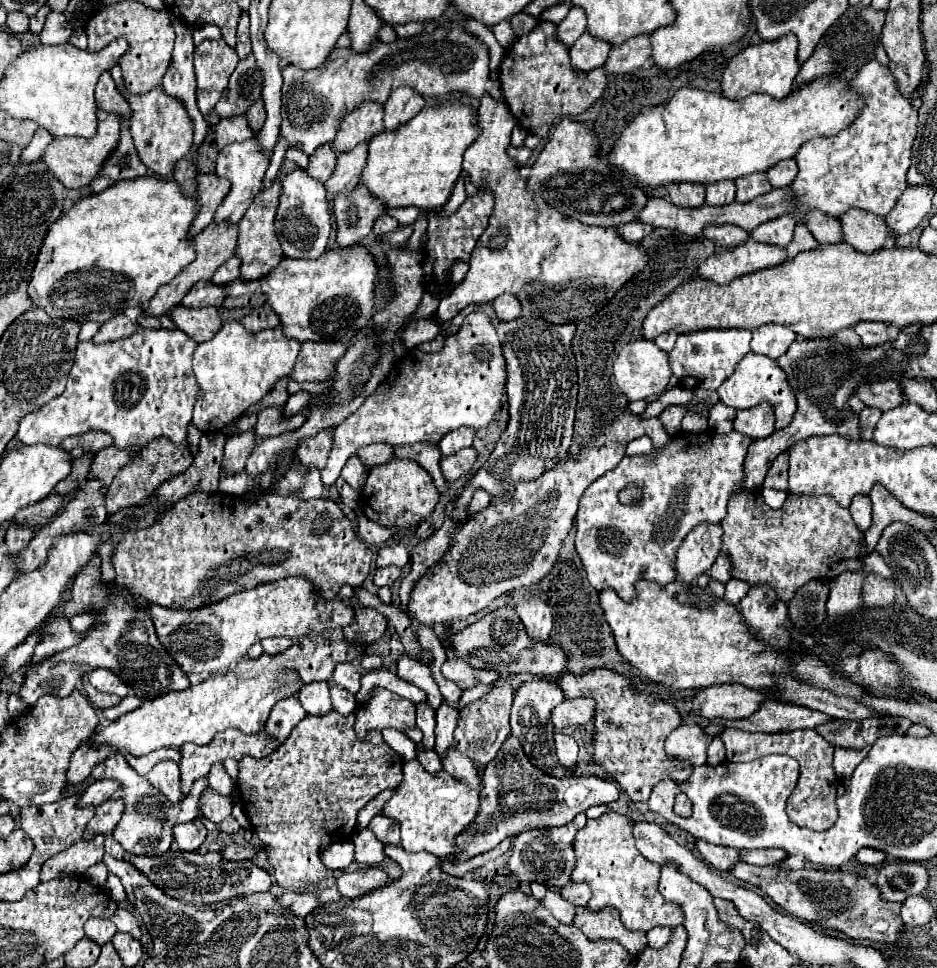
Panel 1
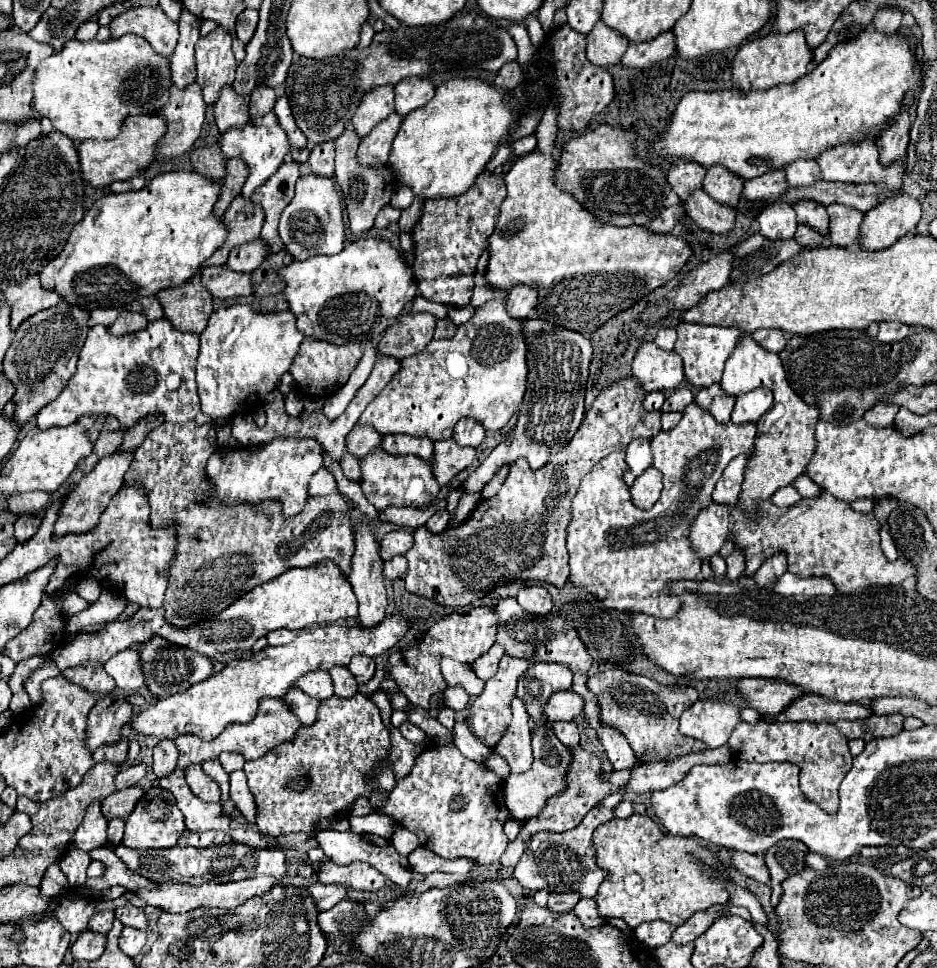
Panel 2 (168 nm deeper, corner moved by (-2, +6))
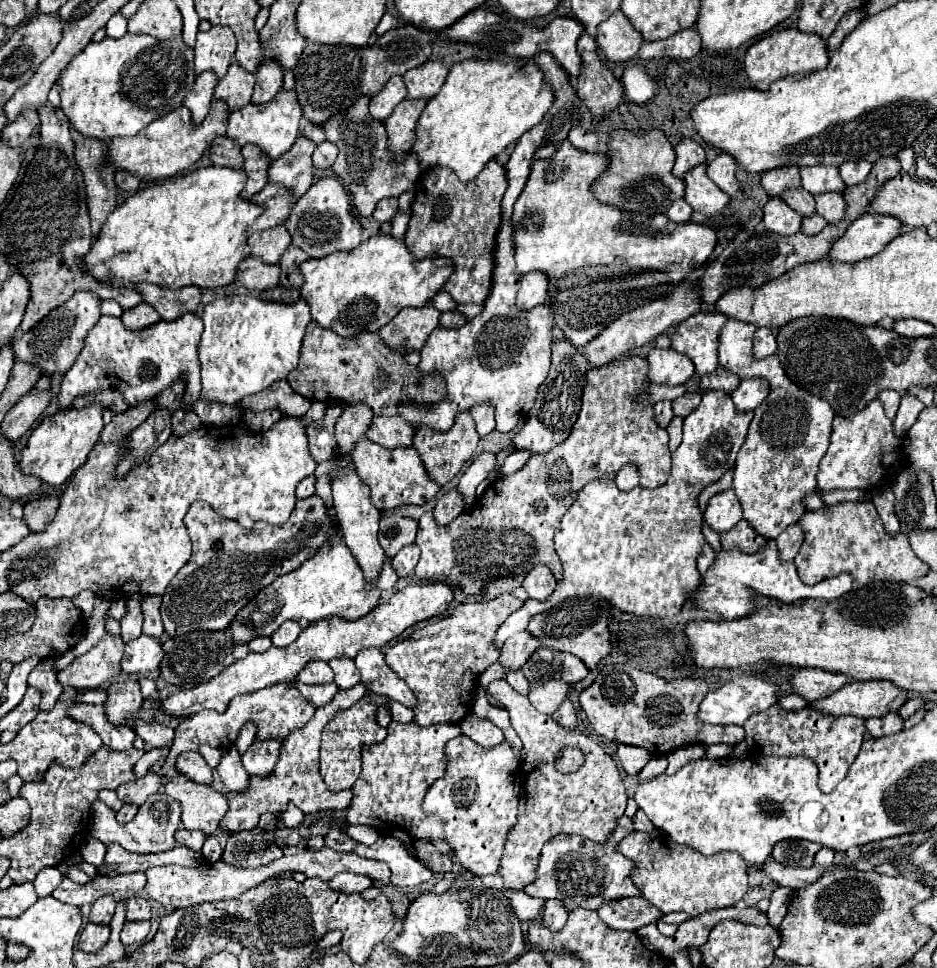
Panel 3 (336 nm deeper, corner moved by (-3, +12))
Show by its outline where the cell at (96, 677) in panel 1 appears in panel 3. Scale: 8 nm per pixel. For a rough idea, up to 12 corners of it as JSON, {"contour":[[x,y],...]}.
{"contour":[[159,638],[125,644],[125,674],[151,674],[165,658]]}

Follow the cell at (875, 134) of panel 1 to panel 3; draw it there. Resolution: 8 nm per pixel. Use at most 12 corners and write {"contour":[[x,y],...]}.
{"contour":[[847,162],[841,170],[845,184],[855,186],[867,178],[871,164]]}

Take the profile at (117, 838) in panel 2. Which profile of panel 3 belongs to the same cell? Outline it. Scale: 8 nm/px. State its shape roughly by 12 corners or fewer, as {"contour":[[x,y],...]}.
{"contour":[[123,804],[117,812],[119,824],[129,822],[137,814],[139,806]]}

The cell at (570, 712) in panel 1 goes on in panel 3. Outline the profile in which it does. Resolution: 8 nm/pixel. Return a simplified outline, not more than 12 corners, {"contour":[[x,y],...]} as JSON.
{"contour":[[561,680],[533,682],[531,704],[553,714],[569,696],[569,684]]}

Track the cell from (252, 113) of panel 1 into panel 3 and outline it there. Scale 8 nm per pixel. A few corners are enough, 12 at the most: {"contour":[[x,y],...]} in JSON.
{"contour":[[267,60],[255,72],[253,102],[269,102],[283,88],[283,68]]}

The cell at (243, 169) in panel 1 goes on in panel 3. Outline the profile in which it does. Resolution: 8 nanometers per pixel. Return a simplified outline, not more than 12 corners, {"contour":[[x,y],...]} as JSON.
{"contour":[[293,90],[231,112],[227,136],[271,160],[299,136]]}

